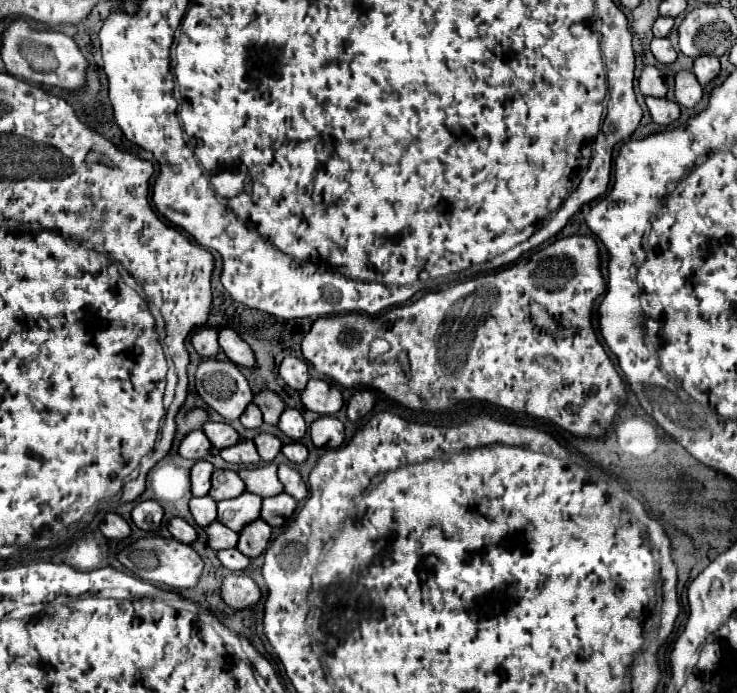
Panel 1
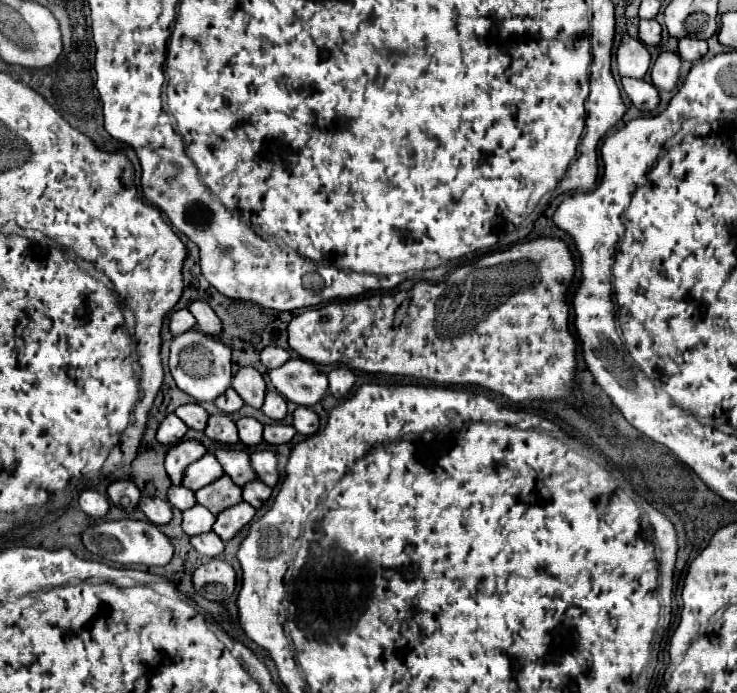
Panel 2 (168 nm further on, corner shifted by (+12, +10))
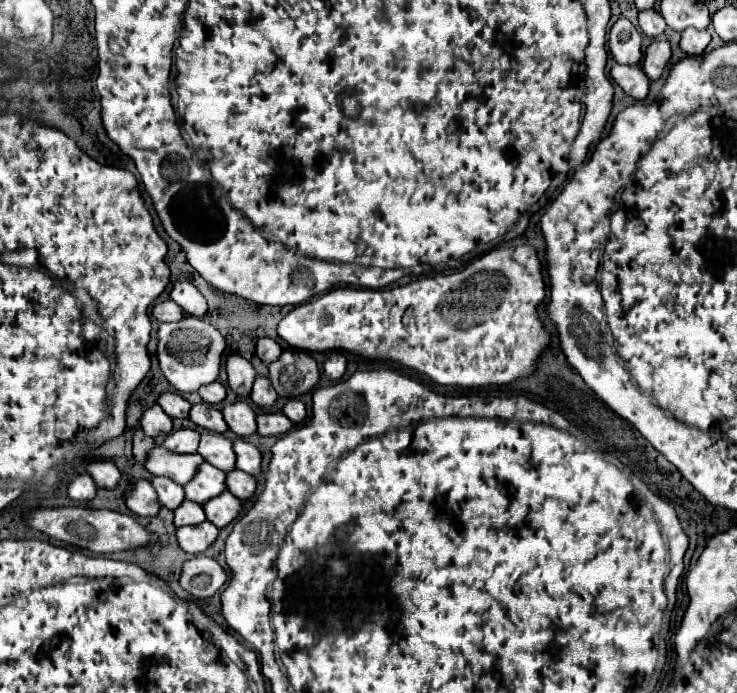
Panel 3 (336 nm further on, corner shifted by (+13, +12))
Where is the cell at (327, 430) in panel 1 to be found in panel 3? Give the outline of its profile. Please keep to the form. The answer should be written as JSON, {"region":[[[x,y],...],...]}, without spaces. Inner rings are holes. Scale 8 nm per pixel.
{"region":[[[288,399],[288,403],[284,405],[282,413],[284,413],[290,421],[300,423],[300,421],[304,421],[304,417],[306,417],[306,407],[304,407],[304,403],[298,401],[298,399]]]}

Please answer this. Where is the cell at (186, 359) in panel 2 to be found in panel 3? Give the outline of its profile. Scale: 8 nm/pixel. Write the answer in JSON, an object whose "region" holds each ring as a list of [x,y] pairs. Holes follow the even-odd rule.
{"region":[[[184,315],[176,323],[160,323],[158,327],[158,363],[164,377],[178,393],[192,393],[198,387],[216,381],[220,373],[222,353],[226,349],[226,341],[220,331],[208,321],[192,315]]]}

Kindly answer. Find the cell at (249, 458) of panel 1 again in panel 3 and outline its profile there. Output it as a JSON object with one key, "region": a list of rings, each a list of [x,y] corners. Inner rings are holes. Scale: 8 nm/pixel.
{"region":[[[206,403],[192,405],[192,409],[190,409],[190,421],[194,421],[196,425],[200,425],[200,427],[204,427],[208,431],[214,431],[214,433],[228,431],[222,413],[218,409],[206,405]]]}

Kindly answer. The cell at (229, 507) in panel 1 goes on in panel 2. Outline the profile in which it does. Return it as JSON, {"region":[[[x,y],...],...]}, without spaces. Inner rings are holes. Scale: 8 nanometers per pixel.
{"region":[[[223,475],[221,479],[217,479],[217,483],[209,483],[207,487],[195,493],[197,503],[207,507],[213,515],[219,515],[221,511],[243,501],[241,495],[243,495],[243,489],[237,487],[229,475]]]}

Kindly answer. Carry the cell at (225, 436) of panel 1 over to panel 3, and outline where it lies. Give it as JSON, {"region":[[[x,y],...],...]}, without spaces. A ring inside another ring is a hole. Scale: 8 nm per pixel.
{"region":[[[162,393],[156,403],[158,403],[170,417],[188,417],[190,407],[192,407],[192,405],[190,405],[184,397],[180,397],[178,393]]]}

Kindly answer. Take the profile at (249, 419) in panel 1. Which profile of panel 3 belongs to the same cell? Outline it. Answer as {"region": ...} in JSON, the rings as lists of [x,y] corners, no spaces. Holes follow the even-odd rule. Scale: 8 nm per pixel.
{"region":[[[212,381],[212,383],[208,383],[208,385],[202,385],[202,387],[198,389],[198,395],[202,397],[202,401],[204,401],[204,403],[214,405],[214,403],[224,401],[224,397],[226,397],[226,389],[224,389],[224,385],[222,385],[222,383]]]}

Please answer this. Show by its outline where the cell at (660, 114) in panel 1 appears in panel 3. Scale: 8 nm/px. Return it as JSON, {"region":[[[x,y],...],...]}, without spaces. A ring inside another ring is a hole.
{"region":[[[616,63],[610,69],[610,75],[624,89],[624,93],[634,97],[636,101],[642,101],[648,95],[650,79],[644,75],[640,65],[620,65],[620,63]]]}

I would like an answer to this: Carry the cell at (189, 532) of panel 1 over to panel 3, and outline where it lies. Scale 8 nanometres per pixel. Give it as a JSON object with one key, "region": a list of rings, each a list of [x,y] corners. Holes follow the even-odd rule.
{"region":[[[136,479],[132,491],[126,497],[126,507],[140,517],[154,517],[158,513],[160,503],[148,479]]]}

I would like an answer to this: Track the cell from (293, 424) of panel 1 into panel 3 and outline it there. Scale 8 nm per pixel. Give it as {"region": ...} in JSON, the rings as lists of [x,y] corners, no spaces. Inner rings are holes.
{"region":[[[258,375],[258,377],[254,379],[254,387],[252,387],[250,399],[252,399],[258,407],[264,407],[264,409],[268,409],[268,407],[272,407],[272,405],[276,403],[278,395],[276,395],[276,391],[274,391],[274,387],[272,387],[272,383],[270,383],[268,377]]]}

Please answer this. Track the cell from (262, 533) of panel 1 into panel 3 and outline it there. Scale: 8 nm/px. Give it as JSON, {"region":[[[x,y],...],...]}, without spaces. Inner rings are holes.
{"region":[[[224,491],[212,499],[208,499],[204,505],[202,505],[204,513],[206,513],[206,519],[210,523],[214,523],[218,529],[226,527],[232,519],[238,517],[240,509],[242,509],[242,501],[236,499],[230,491]]]}

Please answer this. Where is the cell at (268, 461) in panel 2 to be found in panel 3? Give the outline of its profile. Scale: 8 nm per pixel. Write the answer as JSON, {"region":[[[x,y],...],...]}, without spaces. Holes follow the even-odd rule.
{"region":[[[244,439],[234,441],[234,453],[238,457],[238,469],[242,469],[242,471],[246,471],[248,475],[254,475],[254,477],[260,475],[262,455],[252,443],[248,443]]]}

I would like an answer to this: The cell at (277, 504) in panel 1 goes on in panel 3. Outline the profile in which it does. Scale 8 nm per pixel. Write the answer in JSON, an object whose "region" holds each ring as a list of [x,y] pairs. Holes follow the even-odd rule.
{"region":[[[232,469],[226,473],[226,489],[240,501],[246,501],[256,491],[256,479],[240,469]]]}

